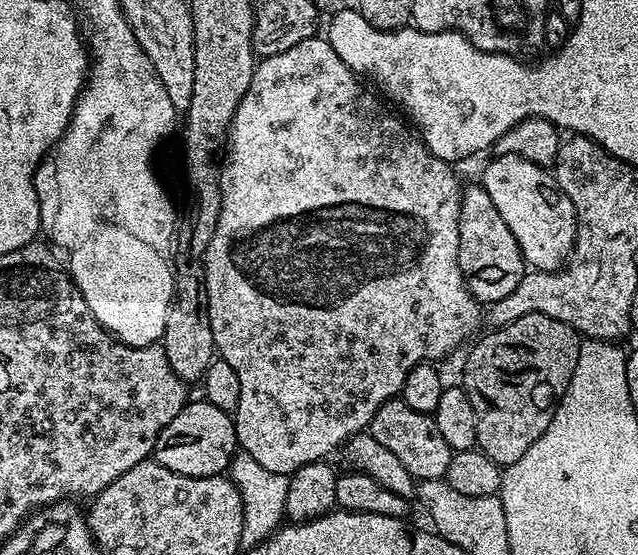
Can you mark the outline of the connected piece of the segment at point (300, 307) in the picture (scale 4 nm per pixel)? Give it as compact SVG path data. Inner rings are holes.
M318 34L304 42L296 42L296 46L292 46L292 50L284 50L280 54L261 57L254 65L254 73L252 74L252 82L248 86L248 94L244 94L244 98L232 118L230 131L226 133L224 151L220 157L220 171L218 174L220 178L220 218L216 222L216 230L212 234L212 242L208 242L208 250L204 257L206 261L208 318L212 326L212 338L214 339L217 355L224 362L228 362L228 366L232 366L232 370L236 370L236 378L240 378L240 406L232 413L239 449L247 452L252 458L256 458L256 462L260 462L260 466L264 466L264 470L272 470L272 474L290 476L296 470L300 470L300 466L308 466L317 460L326 460L329 457L329 452L334 452L337 448L339 451L346 441L353 438L357 432L367 431L372 418L376 414L376 410L380 410L380 406L384 406L384 402L395 399L401 393L404 382L413 368L418 364L442 361L451 351L465 345L465 340L477 330L478 320L480 324L480 305L474 299L473 294L467 290L466 280L462 277L460 262L458 261L458 251L460 250L458 223L460 222L463 185L458 185L458 176L450 169L453 167L447 161L433 156L426 149L421 139L405 123L402 125L396 117L389 116L382 109L381 102L368 89L362 88L361 82L363 83L356 73L342 61L340 54L336 54L336 50L332 50L329 40Z

